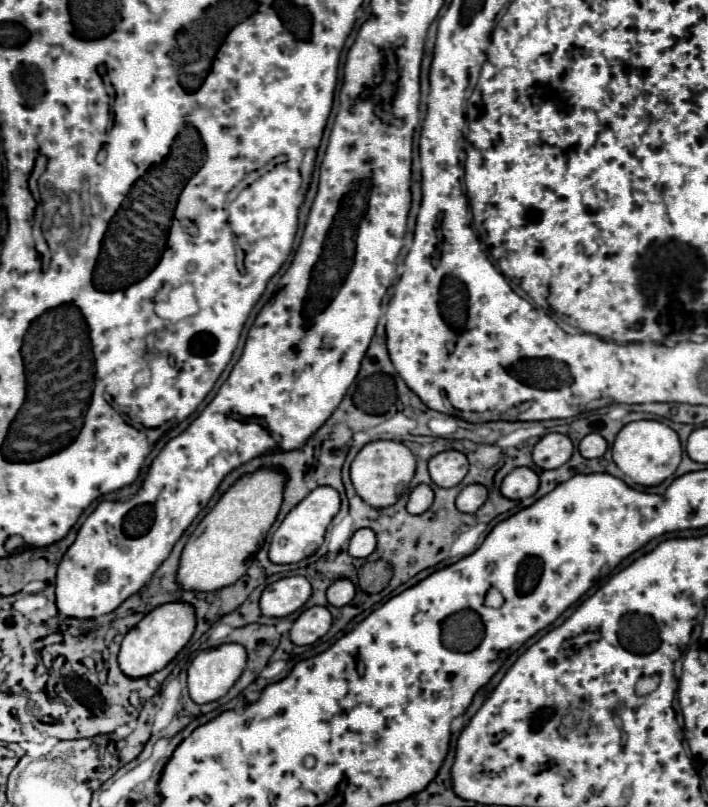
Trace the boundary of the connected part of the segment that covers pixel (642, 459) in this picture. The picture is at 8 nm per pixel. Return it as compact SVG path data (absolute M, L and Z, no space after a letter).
M639 420L639 422L629 422L623 426L623 430L617 434L613 442L613 462L637 484L643 486L657 486L665 478L673 476L679 462L681 462L681 442L675 430L671 430L667 424L659 420Z

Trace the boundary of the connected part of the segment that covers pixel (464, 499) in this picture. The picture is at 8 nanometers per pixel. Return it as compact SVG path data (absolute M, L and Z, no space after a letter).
M471 484L467 488L461 490L461 494L457 496L457 510L461 512L475 512L483 506L483 502L487 500L489 492L483 484Z

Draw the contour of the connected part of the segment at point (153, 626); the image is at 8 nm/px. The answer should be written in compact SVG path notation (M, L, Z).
M185 602L161 604L153 612L149 612L135 628L131 628L125 634L125 638L121 642L121 652L119 652L119 666L129 678L141 678L141 676L159 672L189 642L193 632L195 632L193 604L185 604Z

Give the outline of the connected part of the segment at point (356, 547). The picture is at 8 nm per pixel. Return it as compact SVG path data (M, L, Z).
M361 528L351 536L349 542L349 554L353 558L367 558L377 546L377 536L371 528Z

